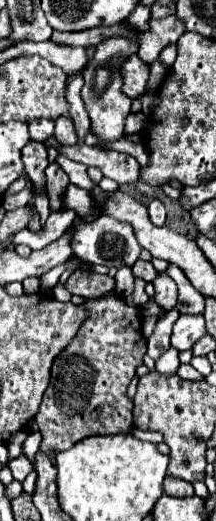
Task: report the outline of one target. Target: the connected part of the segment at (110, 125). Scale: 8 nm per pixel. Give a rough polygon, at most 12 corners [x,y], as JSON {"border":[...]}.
{"border":[[135,38],[95,46],[81,90],[91,130],[105,142],[123,136],[131,102],[121,66]]}

